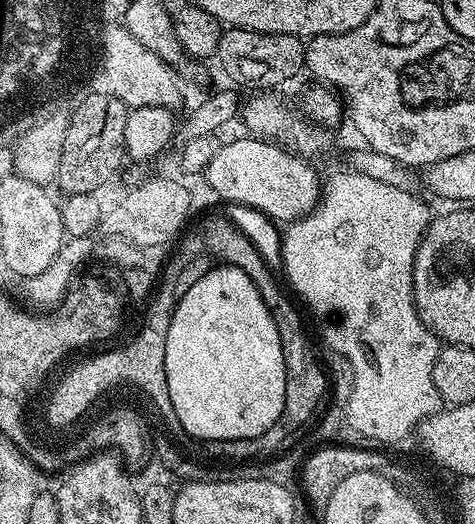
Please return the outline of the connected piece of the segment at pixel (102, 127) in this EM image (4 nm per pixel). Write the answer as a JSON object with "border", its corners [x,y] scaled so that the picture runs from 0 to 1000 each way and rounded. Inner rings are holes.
{"border":[[[238,183],[219,187],[183,189],[175,198],[173,210],[158,219],[158,231],[149,239],[149,250],[143,250],[139,286],[133,288],[131,328],[120,338],[120,357],[133,363],[141,372],[160,372],[162,368],[200,368],[217,357],[251,326],[251,317],[263,311],[267,286],[263,284],[263,231],[267,229],[269,204],[253,189]]]}

